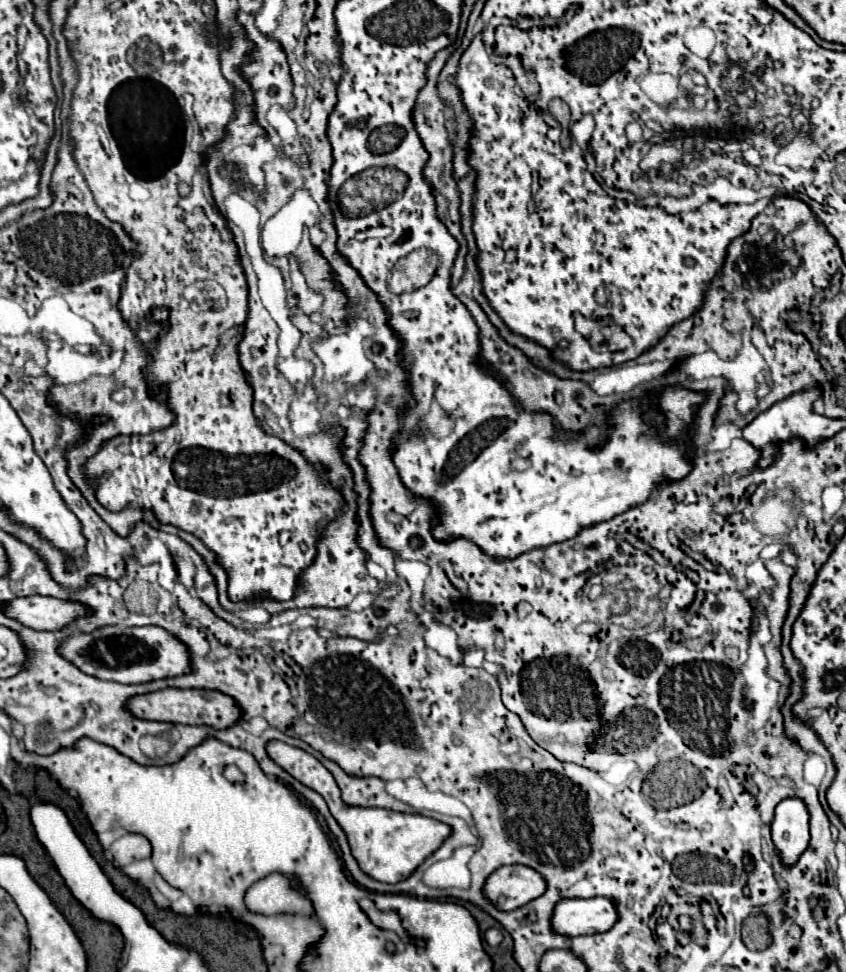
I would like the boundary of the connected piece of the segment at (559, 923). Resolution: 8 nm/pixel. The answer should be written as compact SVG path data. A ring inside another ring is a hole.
M566 898L552 914L552 932L562 936L598 934L616 924L616 908L608 898Z

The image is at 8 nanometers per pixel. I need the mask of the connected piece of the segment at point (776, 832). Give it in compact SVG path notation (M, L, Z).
M786 798L776 806L772 822L772 842L784 866L794 866L810 842L810 814L800 798Z

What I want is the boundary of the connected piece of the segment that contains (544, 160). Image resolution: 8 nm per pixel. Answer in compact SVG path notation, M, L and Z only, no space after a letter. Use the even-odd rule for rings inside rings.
M474 36L470 46L462 52L458 72L450 76L450 80L458 86L464 110L472 120L468 164L476 172L472 198L472 230L478 244L476 266L482 278L482 292L494 312L514 334L520 334L548 348L554 360L564 362L576 372L598 370L634 360L642 352L656 346L674 324L696 314L704 304L710 282L724 266L730 242L746 234L750 230L752 218L768 204L756 202L752 206L720 206L716 202L708 202L694 212L672 216L666 214L662 208L646 208L630 204L626 200L616 200L608 196L608 192L588 172L588 164L580 146L572 144L570 150L564 150L560 146L560 130L548 126L534 110L526 110L526 98L516 86L510 70L490 62L490 54L486 54L478 36ZM534 172L538 174L540 182L536 194L532 194ZM530 202L534 202L536 206L534 212L528 212ZM508 248L516 248L518 252L518 260L514 264L504 262L504 254ZM610 286L618 290L620 302L598 302L598 288L608 290ZM572 312L580 312L582 316L594 320L616 322L634 340L634 348L597 352L588 338L576 332Z

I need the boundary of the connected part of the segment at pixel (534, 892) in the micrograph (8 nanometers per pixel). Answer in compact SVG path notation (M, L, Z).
M500 866L494 870L484 882L484 896L498 908L498 910L516 910L528 904L532 898L544 894L544 878L536 874L536 870L528 866Z

